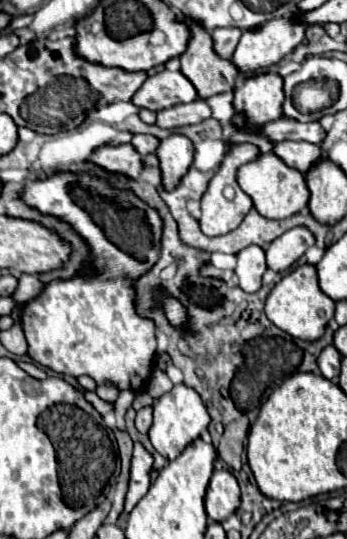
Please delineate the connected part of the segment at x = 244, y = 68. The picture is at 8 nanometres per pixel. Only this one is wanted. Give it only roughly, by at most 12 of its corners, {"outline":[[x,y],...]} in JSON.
{"outline":[[271,20],[243,32],[231,62],[241,72],[277,64],[305,36],[305,24]]}

